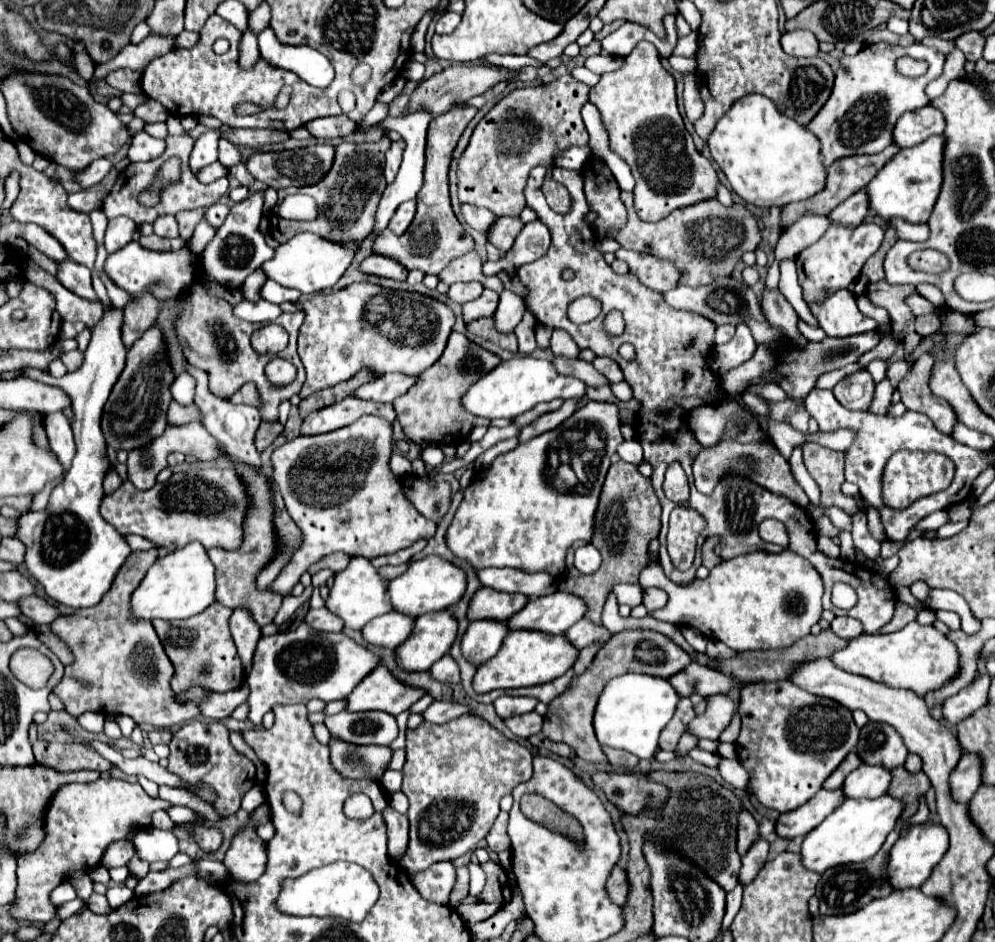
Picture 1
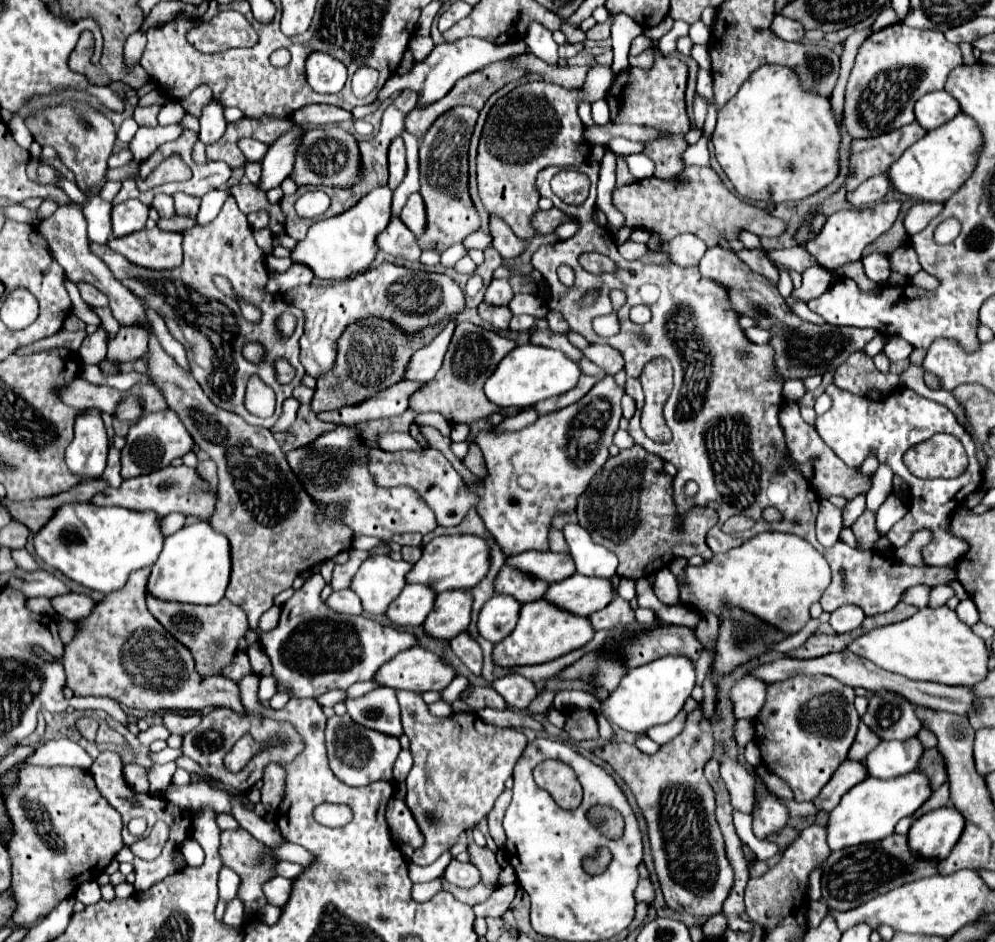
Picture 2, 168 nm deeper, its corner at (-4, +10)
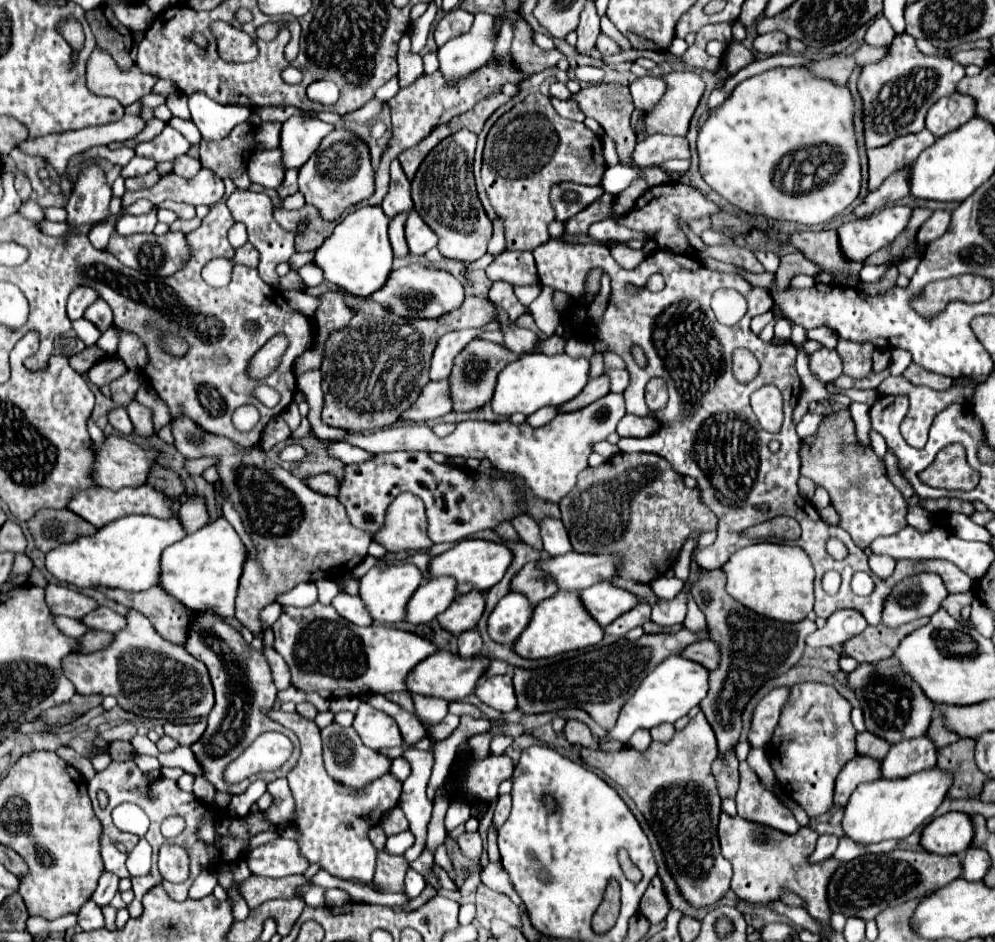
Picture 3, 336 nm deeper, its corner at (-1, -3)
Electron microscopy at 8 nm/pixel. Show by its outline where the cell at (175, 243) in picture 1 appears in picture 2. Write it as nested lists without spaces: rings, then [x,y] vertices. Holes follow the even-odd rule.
[[[173,215],[173,217],[169,217],[169,219],[159,219],[157,221],[157,227],[159,229],[167,229],[167,231],[185,231],[185,229],[189,229],[189,227],[193,227],[195,225],[195,217],[179,217],[179,215]]]

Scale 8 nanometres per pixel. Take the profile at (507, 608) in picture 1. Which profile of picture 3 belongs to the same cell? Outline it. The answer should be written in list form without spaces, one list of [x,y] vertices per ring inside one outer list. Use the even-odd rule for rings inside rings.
[[[530,562],[526,564],[512,580],[512,590],[524,594],[532,606],[536,606],[538,602],[550,598],[556,594],[556,584],[554,580],[548,580],[542,572],[538,572],[536,564]]]

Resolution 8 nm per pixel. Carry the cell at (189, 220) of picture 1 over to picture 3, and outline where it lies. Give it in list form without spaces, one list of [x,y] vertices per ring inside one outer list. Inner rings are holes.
[[[162,202],[162,204],[160,204],[160,208],[168,208],[168,210],[176,212],[180,220],[190,220],[190,218],[194,218],[194,216],[196,216],[194,208],[192,208],[190,204],[182,204],[182,202]]]

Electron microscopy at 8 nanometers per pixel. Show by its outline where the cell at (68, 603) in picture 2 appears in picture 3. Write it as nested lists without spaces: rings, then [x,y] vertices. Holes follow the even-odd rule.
[[[98,606],[94,612],[90,612],[90,616],[84,616],[80,620],[82,624],[86,624],[90,630],[102,630],[102,632],[118,632],[118,628],[122,630],[126,626],[126,618],[112,612],[106,606]]]

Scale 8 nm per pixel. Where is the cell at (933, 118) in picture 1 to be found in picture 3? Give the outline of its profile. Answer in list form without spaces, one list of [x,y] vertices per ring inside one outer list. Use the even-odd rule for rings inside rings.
[[[954,92],[948,98],[940,98],[926,114],[926,128],[936,136],[944,136],[950,130],[966,124],[976,114],[974,100],[970,96]]]

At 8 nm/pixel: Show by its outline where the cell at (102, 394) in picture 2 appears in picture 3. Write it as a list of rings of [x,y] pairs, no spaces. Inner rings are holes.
[[[118,406],[118,408],[114,408],[114,410],[110,410],[108,412],[108,424],[112,424],[118,432],[122,432],[122,434],[132,434],[132,422],[130,422],[130,418],[128,418],[128,412],[126,412],[126,408],[122,408],[122,406]]]

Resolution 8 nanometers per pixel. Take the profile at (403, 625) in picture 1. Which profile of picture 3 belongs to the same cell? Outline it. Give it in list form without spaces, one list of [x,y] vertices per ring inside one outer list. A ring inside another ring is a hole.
[[[448,576],[426,580],[418,586],[406,606],[406,622],[420,626],[434,620],[456,598],[454,580]]]

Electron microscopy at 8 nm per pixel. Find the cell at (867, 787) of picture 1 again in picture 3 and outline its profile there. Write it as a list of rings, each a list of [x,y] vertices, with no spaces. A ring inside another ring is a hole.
[[[928,736],[902,740],[894,744],[886,754],[886,758],[882,760],[882,778],[898,780],[934,766],[936,766],[936,748],[928,740]]]

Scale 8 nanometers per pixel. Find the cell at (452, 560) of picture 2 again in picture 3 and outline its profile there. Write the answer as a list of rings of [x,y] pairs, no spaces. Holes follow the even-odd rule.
[[[462,540],[454,548],[446,550],[444,554],[438,554],[430,558],[428,562],[428,578],[438,578],[438,576],[452,576],[456,580],[456,594],[466,594],[472,590],[486,592],[494,584],[498,584],[510,566],[510,550],[504,544],[494,544],[486,540]]]

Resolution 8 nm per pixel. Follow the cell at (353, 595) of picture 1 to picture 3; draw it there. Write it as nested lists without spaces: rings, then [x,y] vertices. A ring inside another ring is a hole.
[[[402,564],[402,566],[374,566],[368,570],[368,574],[360,580],[360,598],[370,612],[374,622],[400,622],[406,610],[406,602],[414,594],[414,590],[424,580],[424,574],[414,564]]]

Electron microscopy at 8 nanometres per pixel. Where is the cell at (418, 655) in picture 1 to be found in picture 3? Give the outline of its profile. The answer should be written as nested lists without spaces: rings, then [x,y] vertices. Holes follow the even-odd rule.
[[[468,592],[464,596],[456,596],[454,602],[446,608],[446,612],[438,614],[436,620],[440,628],[448,630],[454,636],[476,626],[484,612],[484,598],[480,592]]]

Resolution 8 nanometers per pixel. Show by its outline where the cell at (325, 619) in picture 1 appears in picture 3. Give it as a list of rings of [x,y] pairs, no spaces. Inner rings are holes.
[[[340,592],[340,594],[332,600],[332,606],[336,608],[336,612],[338,612],[342,618],[350,620],[350,622],[356,624],[356,626],[370,626],[370,624],[372,624],[370,614],[366,612],[360,596],[350,596],[350,594]]]

